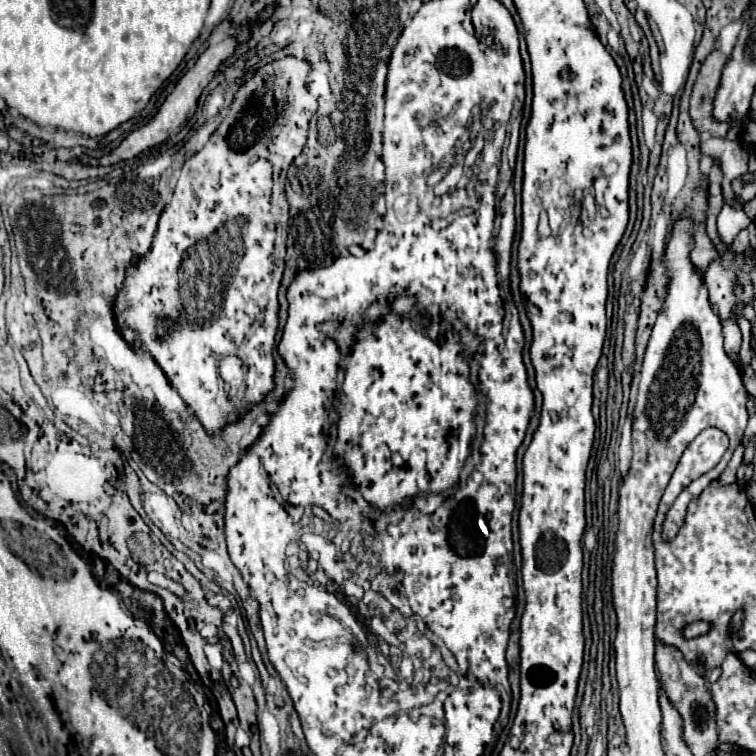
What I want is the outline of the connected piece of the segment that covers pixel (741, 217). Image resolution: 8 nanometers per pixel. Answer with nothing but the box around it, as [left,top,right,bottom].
[718,203,750,246]

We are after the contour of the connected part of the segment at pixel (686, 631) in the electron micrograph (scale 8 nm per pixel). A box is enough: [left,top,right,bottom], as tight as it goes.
[682,620,712,638]

